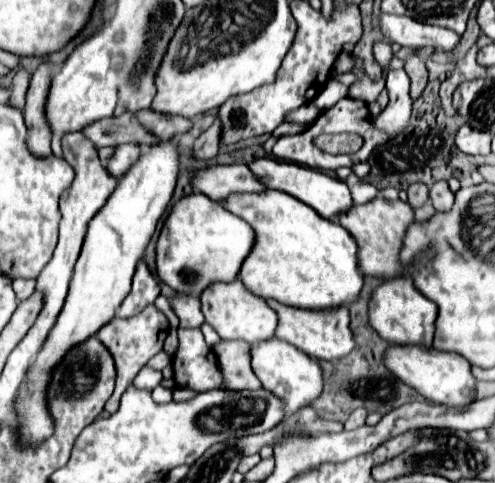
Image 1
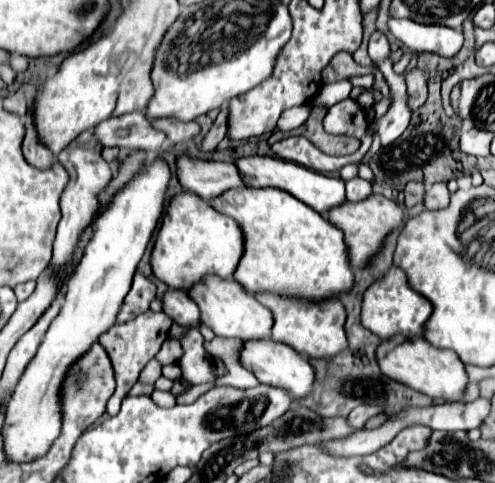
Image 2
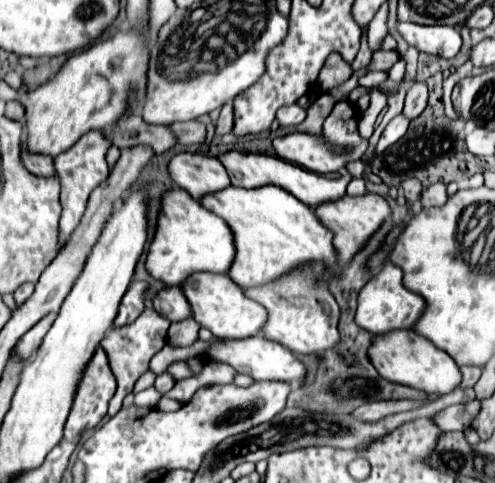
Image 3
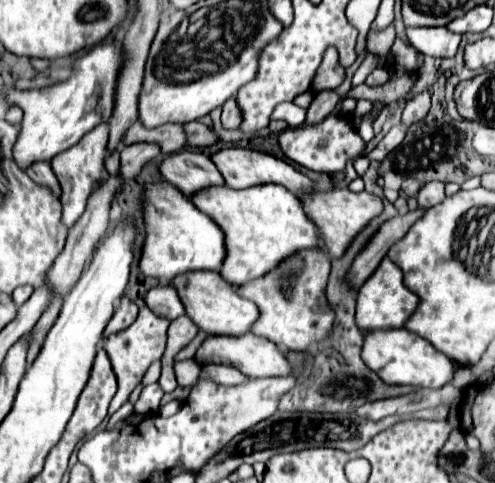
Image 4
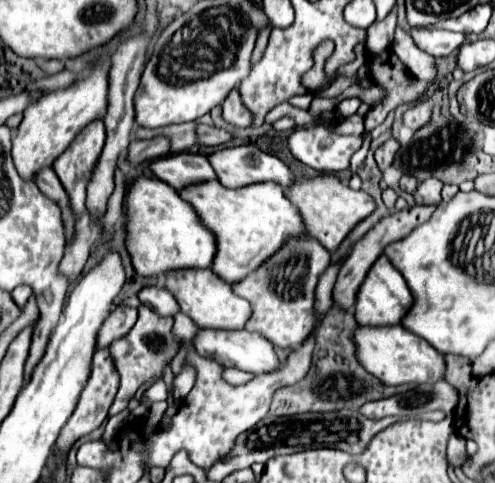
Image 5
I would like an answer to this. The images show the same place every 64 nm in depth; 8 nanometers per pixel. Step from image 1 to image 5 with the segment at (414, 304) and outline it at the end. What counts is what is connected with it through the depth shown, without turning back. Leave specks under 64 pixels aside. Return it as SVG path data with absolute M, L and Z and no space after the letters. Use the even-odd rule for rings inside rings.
M380 256L370 272L366 274L358 296L356 296L356 322L362 326L394 326L400 324L402 316L410 310L412 306L412 294L404 282L404 278L400 276L400 272L390 264L390 260L386 256Z

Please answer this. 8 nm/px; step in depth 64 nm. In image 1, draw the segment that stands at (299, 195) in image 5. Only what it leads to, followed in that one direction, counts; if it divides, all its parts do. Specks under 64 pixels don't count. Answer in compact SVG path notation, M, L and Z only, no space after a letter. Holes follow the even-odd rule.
M380 194L366 202L366 204L354 204L348 208L348 212L342 212L338 216L338 222L342 228L350 232L350 236L358 242L360 254L358 254L358 264L360 270L368 276L380 276L380 278L394 278L404 272L404 266L400 264L398 252L402 248L402 238L410 222L414 222L414 212L412 208L402 202L402 200L386 200Z

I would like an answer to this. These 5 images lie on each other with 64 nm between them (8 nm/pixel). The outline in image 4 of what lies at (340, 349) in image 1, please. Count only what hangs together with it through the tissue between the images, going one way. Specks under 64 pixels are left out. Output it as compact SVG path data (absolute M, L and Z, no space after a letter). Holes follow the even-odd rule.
M308 248L308 252L296 252L292 260L280 264L268 272L268 276L260 276L260 280L250 280L242 284L236 292L242 298L252 300L260 308L260 316L256 324L252 324L252 332L272 340L278 348L304 352L312 344L324 340L332 330L334 312L326 300L326 282L330 274L330 256L324 248Z

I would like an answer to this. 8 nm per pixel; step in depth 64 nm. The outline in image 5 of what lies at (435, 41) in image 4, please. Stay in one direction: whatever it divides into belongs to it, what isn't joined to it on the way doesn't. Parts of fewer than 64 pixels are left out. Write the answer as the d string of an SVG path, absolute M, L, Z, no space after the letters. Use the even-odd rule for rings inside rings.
M412 30L412 38L418 48L428 52L430 56L448 56L464 44L464 34L448 32L448 30Z

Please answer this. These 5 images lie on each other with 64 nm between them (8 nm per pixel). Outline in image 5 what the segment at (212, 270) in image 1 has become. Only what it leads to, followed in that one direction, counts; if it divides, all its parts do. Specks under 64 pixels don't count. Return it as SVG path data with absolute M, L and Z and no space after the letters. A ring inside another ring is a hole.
M140 176L132 180L126 192L126 250L138 274L160 276L168 270L178 270L178 268L210 268L216 254L216 238L208 228L202 226L194 208L188 202L184 202L172 186L156 178Z

